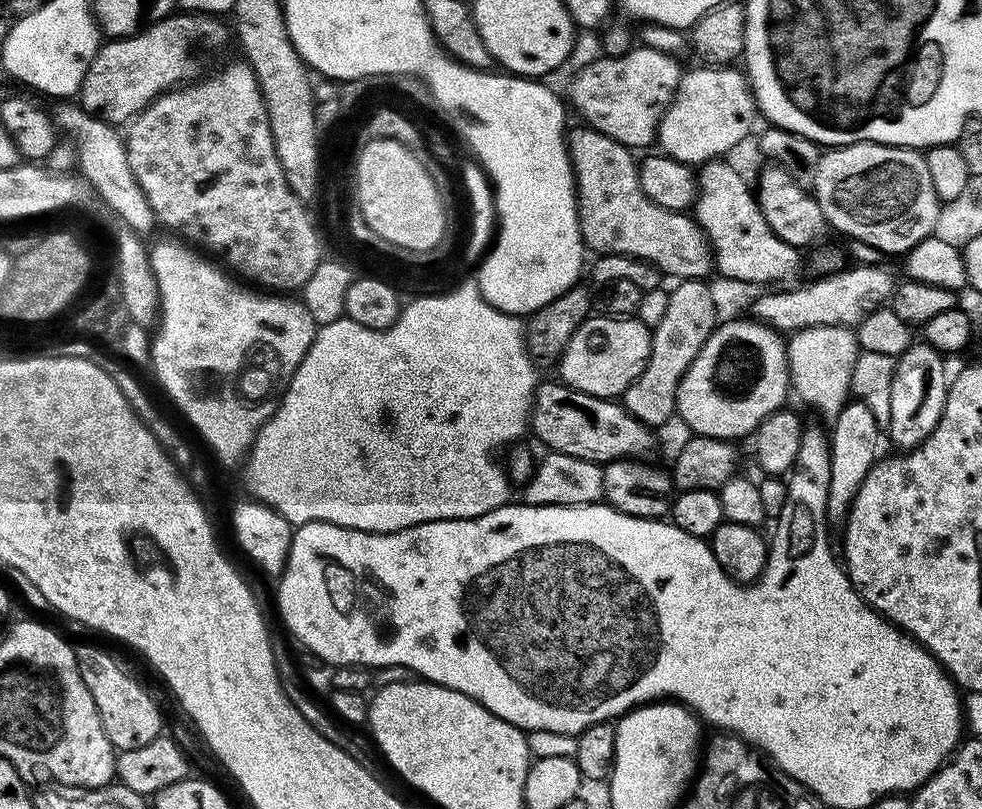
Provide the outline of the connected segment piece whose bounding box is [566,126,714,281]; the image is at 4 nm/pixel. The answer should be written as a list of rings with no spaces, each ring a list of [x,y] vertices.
[[[579,126],[567,133],[568,157],[572,163],[572,174],[576,177],[576,203],[580,217],[580,239],[593,253],[609,256],[629,256],[635,260],[645,260],[647,264],[657,268],[665,277],[676,276],[681,280],[707,281],[714,272],[712,259],[712,242],[700,229],[700,225],[687,211],[672,212],[663,208],[658,202],[651,200],[642,190],[640,169],[633,149],[624,144],[614,142],[614,138],[606,138],[598,130],[587,126]]]

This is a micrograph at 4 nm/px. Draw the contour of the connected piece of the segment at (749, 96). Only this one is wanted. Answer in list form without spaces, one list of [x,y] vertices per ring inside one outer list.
[[[699,67],[681,75],[678,90],[656,131],[659,151],[689,166],[703,166],[709,160],[727,157],[732,146],[750,135],[752,123],[758,120],[752,85],[739,67]]]

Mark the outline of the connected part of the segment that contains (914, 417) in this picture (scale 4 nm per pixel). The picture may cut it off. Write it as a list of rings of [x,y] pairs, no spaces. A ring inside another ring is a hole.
[[[923,342],[913,343],[895,361],[893,381],[890,382],[890,422],[887,431],[892,434],[892,440],[897,444],[897,449],[911,450],[932,434],[944,413],[950,391],[950,372],[944,369],[945,357],[935,348]]]

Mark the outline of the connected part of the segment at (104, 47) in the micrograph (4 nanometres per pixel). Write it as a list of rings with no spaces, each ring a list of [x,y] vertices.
[[[181,11],[149,24],[132,36],[121,36],[101,43],[96,56],[86,70],[86,78],[78,93],[78,103],[89,116],[97,116],[113,126],[124,126],[144,111],[156,97],[164,92],[193,83],[205,75],[204,60],[208,60],[219,48],[224,48],[230,40],[230,28],[223,19],[202,16],[199,12]]]

